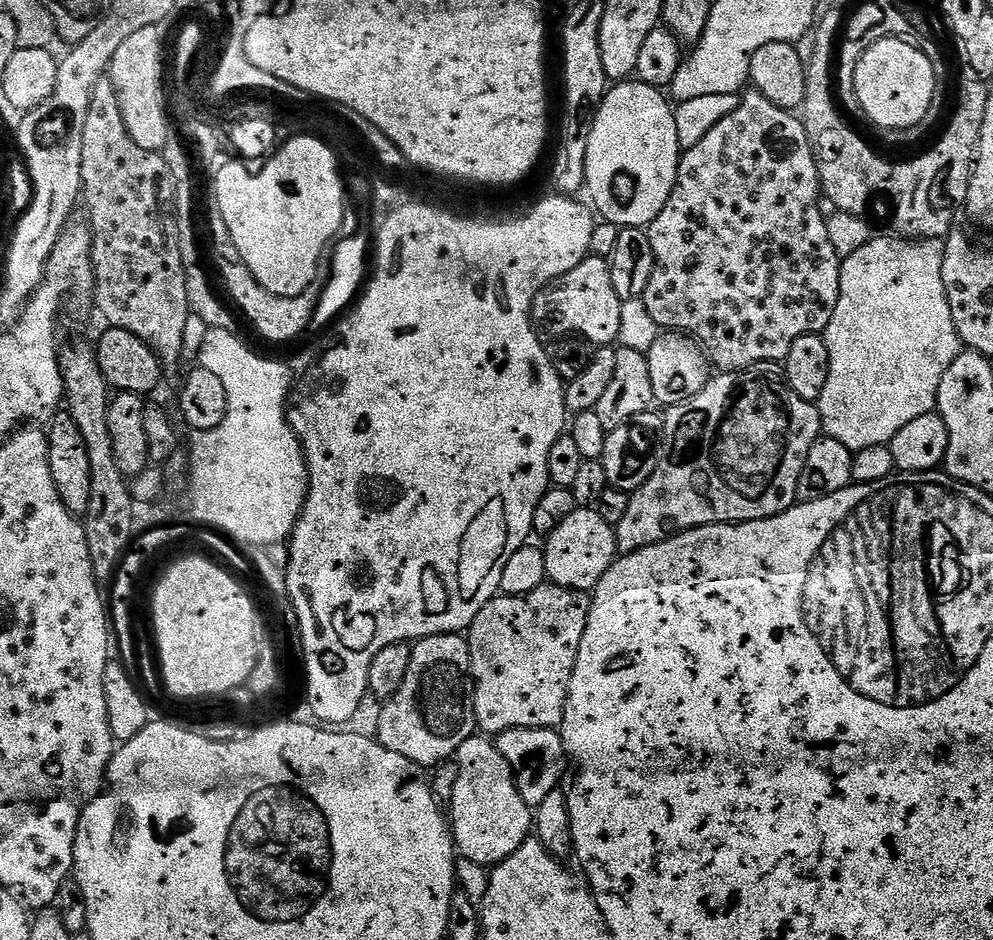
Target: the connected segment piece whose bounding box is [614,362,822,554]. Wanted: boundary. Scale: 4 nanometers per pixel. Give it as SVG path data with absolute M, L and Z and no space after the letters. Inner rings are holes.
M779 363L755 364L744 368L741 372L720 372L713 375L705 388L694 398L690 398L681 404L671 405L667 409L668 417L662 420L662 435L664 446L660 454L658 466L650 474L650 478L636 492L630 495L630 510L622 514L620 521L615 524L617 553L627 554L637 552L651 544L657 544L659 540L667 540L677 532L688 532L691 528L701 528L707 524L741 524L751 520L765 520L771 516L777 516L797 503L796 491L798 490L798 478L802 474L802 466L806 462L806 454L810 454L810 446L821 435L819 407L813 401L798 398L794 390L788 384L788 378Z

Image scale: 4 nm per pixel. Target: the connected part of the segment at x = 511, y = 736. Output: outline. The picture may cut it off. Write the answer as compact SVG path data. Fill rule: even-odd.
M515 728L509 732L502 732L494 740L496 749L506 758L512 768L512 775L516 777L518 794L522 794L522 802L533 810L537 810L550 794L554 794L561 787L564 771L569 771L570 761L568 751L564 749L564 740L559 731L554 728Z

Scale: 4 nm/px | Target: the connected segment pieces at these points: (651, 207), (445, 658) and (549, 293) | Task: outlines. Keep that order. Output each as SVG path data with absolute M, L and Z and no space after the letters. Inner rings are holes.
M636 78L613 83L597 110L586 148L585 185L592 195L591 207L617 229L647 229L674 190L681 155L669 97Z
M449 634L447 636L425 636L423 640L419 641L412 649L412 657L410 658L410 670L406 670L406 679L402 681L402 686L396 693L394 693L389 700L383 701L380 712L380 717L376 720L376 732L380 744L386 746L390 750L394 750L398 754L402 754L402 758L410 758L413 764L421 766L439 766L445 762L451 761L456 753L471 736L477 735L478 729L476 726L476 715L474 714L474 682L472 681L472 659L468 653L468 642L463 635Z
M589 254L582 262L578 262L578 266L574 266L574 270L559 276L532 299L532 323L545 337L548 335L548 338L564 338L569 334L575 334L593 346L612 346L619 341L622 301L618 298L618 290L614 290L611 263L605 257L603 260L596 255Z

